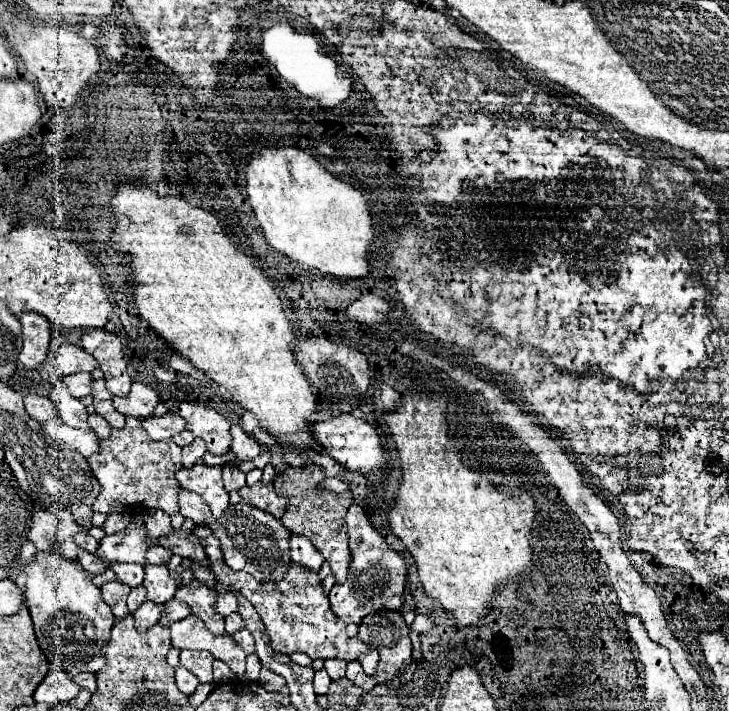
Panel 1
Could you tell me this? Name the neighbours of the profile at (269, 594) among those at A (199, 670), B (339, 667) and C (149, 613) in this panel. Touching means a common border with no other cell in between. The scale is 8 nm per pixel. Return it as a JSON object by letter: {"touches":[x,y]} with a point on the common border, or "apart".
{"A":"apart","B":{"touches":[337,658]},"C":"apart"}

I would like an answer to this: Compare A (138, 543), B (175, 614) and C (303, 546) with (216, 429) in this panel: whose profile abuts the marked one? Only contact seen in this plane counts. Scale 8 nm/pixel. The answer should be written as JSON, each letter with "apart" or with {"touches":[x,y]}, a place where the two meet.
{"A":"apart","B":"apart","C":"apart"}

